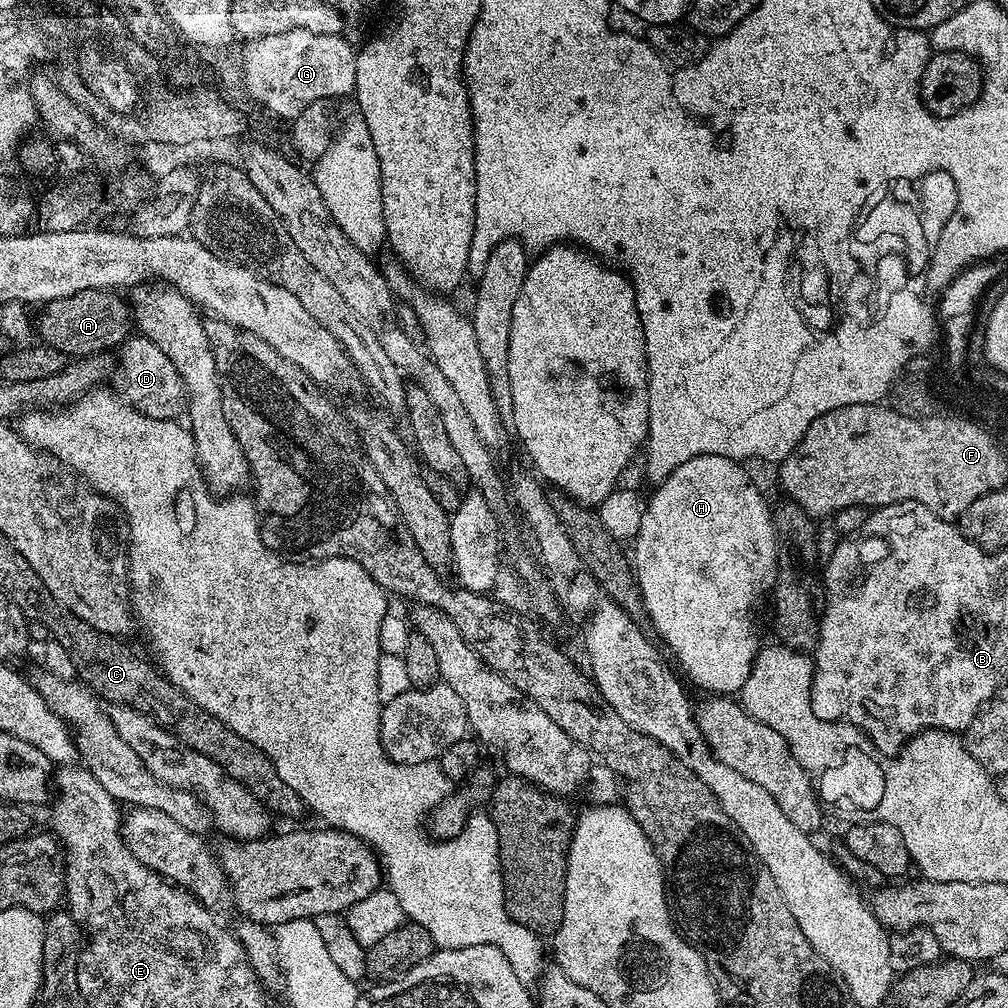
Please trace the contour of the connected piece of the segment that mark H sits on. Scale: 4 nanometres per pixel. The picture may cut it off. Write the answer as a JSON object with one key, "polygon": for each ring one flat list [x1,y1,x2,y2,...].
{"polygon":[[720,453,708,455,696,455,688,462,682,462,678,470,674,470,667,479,661,481,655,488,656,493,645,503,642,523,639,526,639,534,634,541,634,554,632,564,636,573,637,584,643,598,644,608,648,612,651,627,656,627,656,632,668,643,670,651,676,655,676,660,688,671,688,676,700,688,705,688,708,694,736,694,746,682,746,678,752,672,752,664,756,660,756,653,761,647,761,633,756,631,751,620,751,603,755,603,756,597,764,592,772,580,773,574,773,549,771,525,767,512,764,510,762,496,755,488,754,482,744,472,743,463,724,458]]}

